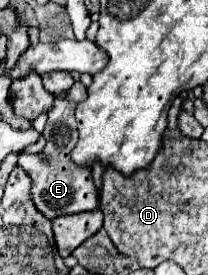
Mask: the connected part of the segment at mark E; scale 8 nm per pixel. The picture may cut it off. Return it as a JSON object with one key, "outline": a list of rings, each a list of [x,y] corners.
{"outline":[[[56,98],[54,108],[48,112],[46,128],[42,132],[42,136],[46,136],[44,150],[38,154],[20,154],[18,158],[18,166],[24,168],[32,178],[32,200],[48,220],[54,220],[56,216],[64,214],[78,214],[98,208],[98,190],[92,180],[92,170],[86,164],[78,166],[70,160],[70,150],[78,142],[74,108],[74,102]]]}

